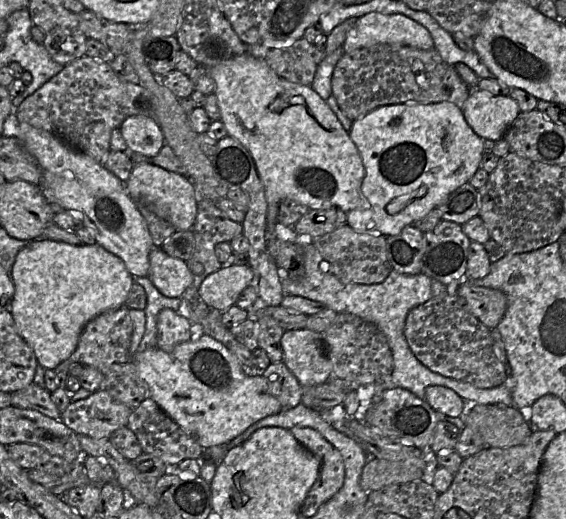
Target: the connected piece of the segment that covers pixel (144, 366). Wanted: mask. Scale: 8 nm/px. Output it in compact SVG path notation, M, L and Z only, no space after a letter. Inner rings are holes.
M197 333L190 341L176 345L171 352L157 347L143 352L137 350L131 361L148 397L202 447L228 443L252 424L283 410L280 402L269 392L262 376L247 375L235 355L206 334Z

